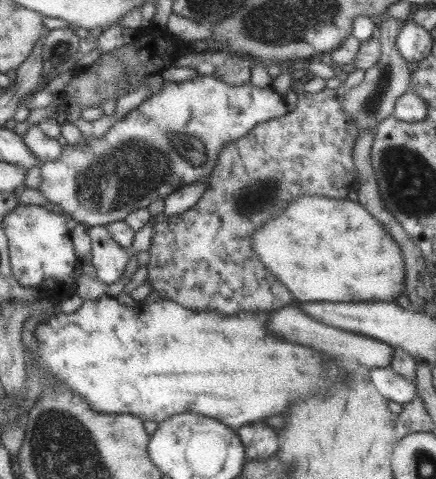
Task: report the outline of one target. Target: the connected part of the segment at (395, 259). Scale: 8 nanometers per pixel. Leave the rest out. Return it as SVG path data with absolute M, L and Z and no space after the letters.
M304 196L252 234L260 262L302 302L389 302L404 293L406 268L400 246L384 225L352 200Z

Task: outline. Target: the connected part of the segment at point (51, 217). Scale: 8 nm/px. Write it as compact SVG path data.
M18 203L3 218L4 233L8 238L10 267L18 284L38 288L43 299L57 304L77 293L77 280L84 263L76 256L72 234L77 222L68 214L53 212L41 205Z

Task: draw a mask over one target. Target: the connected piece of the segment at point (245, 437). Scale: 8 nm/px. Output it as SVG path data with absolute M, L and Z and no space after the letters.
M265 421L245 424L236 430L245 448L246 460L264 460L272 457L279 449L277 429Z

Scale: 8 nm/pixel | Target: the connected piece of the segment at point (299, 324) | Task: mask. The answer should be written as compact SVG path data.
M288 305L282 309L271 311L265 328L274 336L279 336L288 342L298 342L304 346L312 344L315 350L320 350L330 357L345 358L360 364L360 366L366 366L369 370L375 367L386 368L392 362L393 347L390 344L316 322L309 314L298 309L298 306Z

